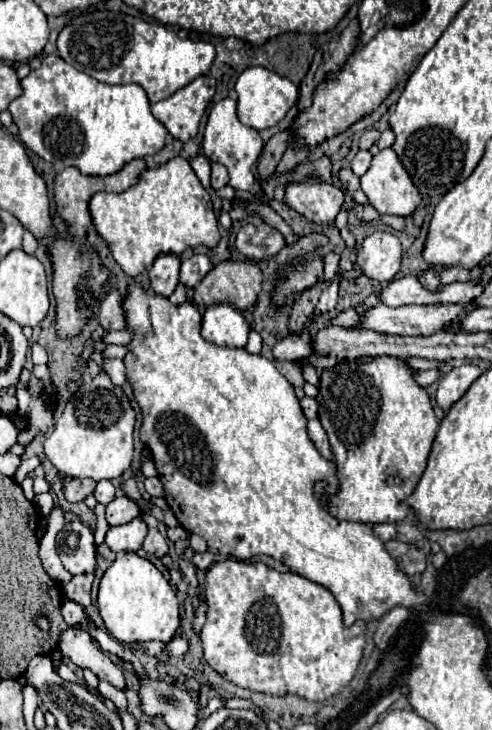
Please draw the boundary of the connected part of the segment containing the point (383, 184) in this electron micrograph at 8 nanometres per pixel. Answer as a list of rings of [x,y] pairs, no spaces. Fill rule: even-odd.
[[[382,149],[382,151],[372,159],[370,169],[360,177],[360,185],[362,185],[362,191],[366,193],[370,205],[372,205],[374,209],[378,209],[380,213],[386,213],[386,215],[408,217],[408,215],[412,215],[412,213],[418,209],[418,205],[422,203],[420,191],[416,191],[416,185],[412,183],[408,171],[404,171],[398,155],[396,155],[392,149]]]

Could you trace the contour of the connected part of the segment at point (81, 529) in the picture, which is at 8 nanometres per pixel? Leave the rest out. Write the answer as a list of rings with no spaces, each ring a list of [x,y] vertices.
[[[68,519],[62,531],[56,537],[56,551],[72,575],[94,573],[96,569],[96,549],[94,549],[94,535],[88,525],[82,521]]]

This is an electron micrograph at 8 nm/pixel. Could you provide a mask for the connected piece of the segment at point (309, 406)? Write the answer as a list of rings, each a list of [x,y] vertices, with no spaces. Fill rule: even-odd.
[[[304,397],[304,399],[300,401],[300,405],[302,405],[302,411],[304,411],[304,415],[306,415],[308,419],[318,419],[318,403],[316,403],[314,399]]]

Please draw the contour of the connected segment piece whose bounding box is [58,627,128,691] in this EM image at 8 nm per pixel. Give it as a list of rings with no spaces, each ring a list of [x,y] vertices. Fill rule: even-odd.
[[[70,627],[60,635],[60,651],[64,657],[68,657],[78,667],[92,669],[94,675],[100,679],[106,679],[110,685],[114,685],[120,691],[126,691],[126,677],[124,671],[110,661],[108,655],[104,655],[98,647],[92,645],[92,637],[82,631],[80,627]]]

